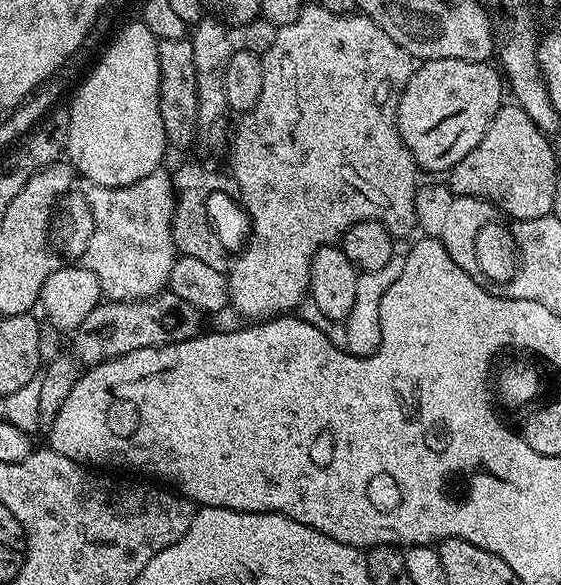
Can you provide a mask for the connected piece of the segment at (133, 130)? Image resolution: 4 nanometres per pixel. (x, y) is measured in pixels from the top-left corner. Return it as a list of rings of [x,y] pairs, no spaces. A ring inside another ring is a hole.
[[[139,21],[128,23],[112,39],[96,68],[76,91],[68,112],[67,158],[88,183],[125,187],[161,170],[168,138],[160,112],[158,40]]]

